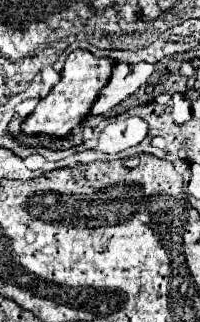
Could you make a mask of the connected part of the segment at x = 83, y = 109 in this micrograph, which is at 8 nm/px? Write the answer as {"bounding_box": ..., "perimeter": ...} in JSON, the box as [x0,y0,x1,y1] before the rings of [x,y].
{"bounding_box":[21,50,115,136],"perimeter":[[[73,50],[65,60],[59,84],[53,86],[45,98],[41,98],[35,112],[31,116],[27,116],[27,120],[21,124],[21,130],[29,136],[31,134],[49,134],[49,136],[71,134],[73,128],[79,126],[91,112],[91,106],[97,100],[101,88],[111,78],[113,66],[115,66],[115,62],[111,62],[111,58],[105,58],[105,56],[99,58],[99,56],[91,54],[89,50]]]}

